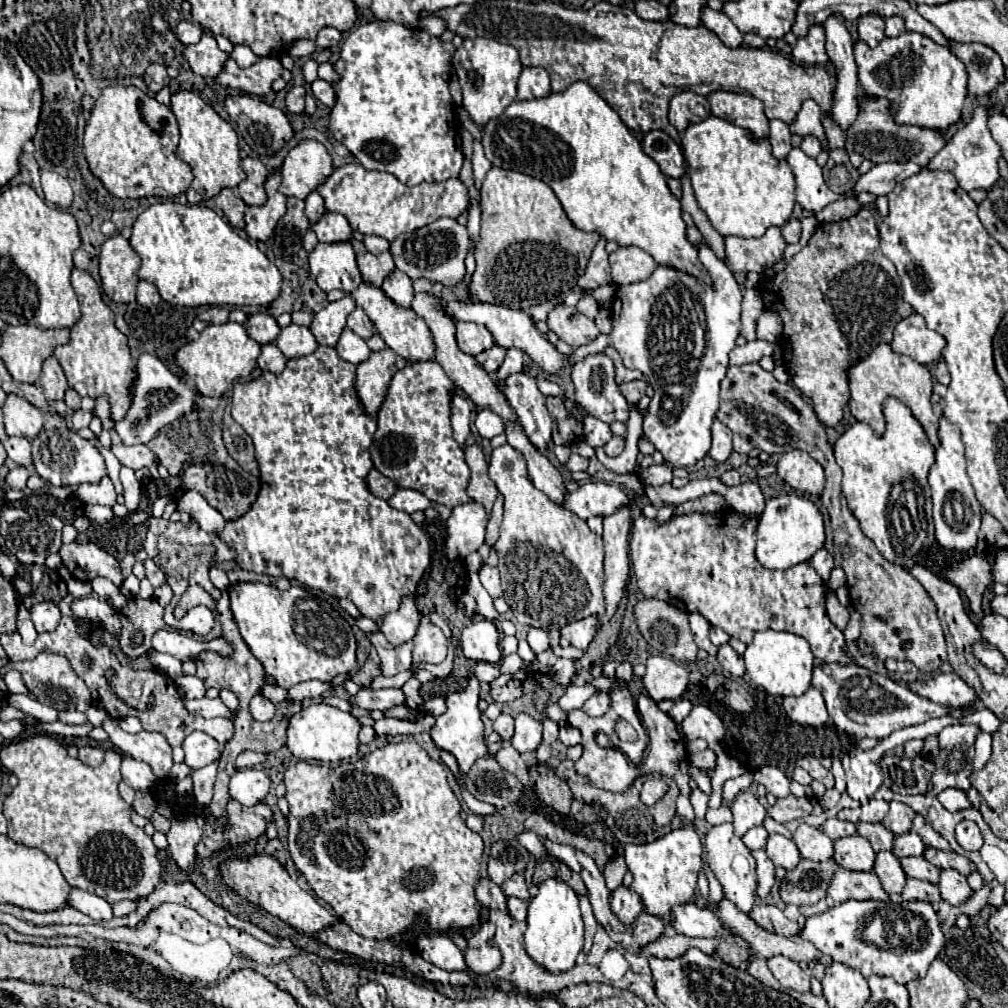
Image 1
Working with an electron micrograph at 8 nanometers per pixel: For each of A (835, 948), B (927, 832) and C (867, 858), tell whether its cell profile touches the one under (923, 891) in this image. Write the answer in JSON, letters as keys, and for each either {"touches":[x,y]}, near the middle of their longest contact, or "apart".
{"A":{"touches":[921,899]},"B":"apart","C":"apart"}

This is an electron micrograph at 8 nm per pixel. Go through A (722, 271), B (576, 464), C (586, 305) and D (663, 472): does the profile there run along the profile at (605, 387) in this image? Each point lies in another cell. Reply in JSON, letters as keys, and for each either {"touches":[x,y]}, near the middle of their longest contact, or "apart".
{"A":{"touches":[587,355]},"B":"apart","C":"apart","D":"apart"}

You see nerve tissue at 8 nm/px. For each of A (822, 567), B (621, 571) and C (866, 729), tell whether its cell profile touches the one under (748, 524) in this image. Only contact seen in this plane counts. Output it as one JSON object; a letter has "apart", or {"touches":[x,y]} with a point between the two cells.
{"A":{"touches":[816,571]},"B":{"touches":[628,546]},"C":{"touches":[861,666]}}

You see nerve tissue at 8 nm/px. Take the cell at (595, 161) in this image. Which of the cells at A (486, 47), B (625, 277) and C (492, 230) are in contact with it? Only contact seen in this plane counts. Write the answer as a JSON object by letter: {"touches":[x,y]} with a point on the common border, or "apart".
{"A":{"touches":[500,114]},"B":{"touches":[643,250]},"C":{"touches":[555,196]}}

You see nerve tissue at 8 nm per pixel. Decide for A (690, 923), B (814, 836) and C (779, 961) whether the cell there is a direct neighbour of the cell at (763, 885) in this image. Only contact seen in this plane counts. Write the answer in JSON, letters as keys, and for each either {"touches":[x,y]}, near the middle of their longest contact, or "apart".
{"A":"apart","B":"apart","C":"apart"}

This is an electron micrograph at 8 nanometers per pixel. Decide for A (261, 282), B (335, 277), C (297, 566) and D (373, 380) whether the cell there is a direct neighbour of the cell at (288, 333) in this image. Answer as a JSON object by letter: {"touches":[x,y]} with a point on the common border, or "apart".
{"A":"apart","B":"apart","C":{"touches":[303,355]},"D":"apart"}

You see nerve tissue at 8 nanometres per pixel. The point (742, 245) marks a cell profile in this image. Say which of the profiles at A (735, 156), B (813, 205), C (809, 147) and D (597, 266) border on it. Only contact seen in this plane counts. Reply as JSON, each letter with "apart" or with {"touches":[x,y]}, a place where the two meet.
{"A":{"touches":[752,237]},"B":"apart","C":"apart","D":"apart"}

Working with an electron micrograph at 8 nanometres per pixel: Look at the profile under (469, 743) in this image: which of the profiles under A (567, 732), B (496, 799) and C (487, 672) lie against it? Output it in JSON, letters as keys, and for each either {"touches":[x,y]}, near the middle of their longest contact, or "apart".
{"A":"apart","B":{"touches":[477,759]},"C":{"touches":[476,676]}}

